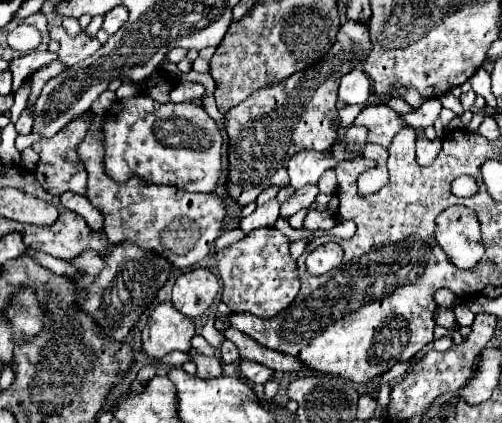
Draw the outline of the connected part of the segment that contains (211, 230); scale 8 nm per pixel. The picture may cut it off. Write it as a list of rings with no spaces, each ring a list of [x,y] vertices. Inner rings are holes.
[[[94,115],[92,127],[86,131],[78,149],[78,159],[88,173],[86,199],[104,215],[104,233],[110,245],[118,245],[126,239],[136,245],[156,251],[172,265],[186,269],[198,265],[212,249],[220,223],[224,219],[224,205],[218,195],[212,193],[188,193],[172,185],[144,183],[142,179],[128,179],[128,183],[116,183],[104,175],[104,115]]]

